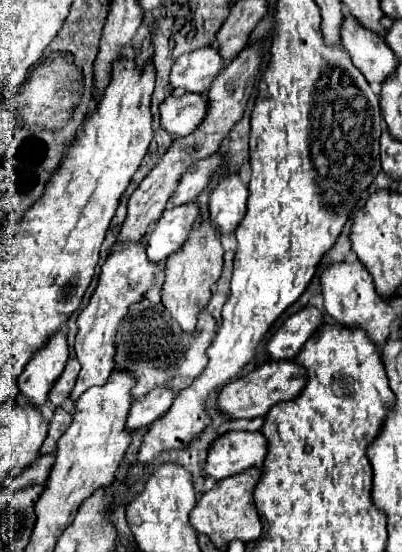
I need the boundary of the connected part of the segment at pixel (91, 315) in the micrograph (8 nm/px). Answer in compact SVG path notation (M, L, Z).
M137 240L137 242L123 242L115 246L115 250L109 254L107 262L101 268L99 274L99 284L95 288L95 294L89 300L89 306L79 314L77 318L77 338L75 338L75 352L77 360L81 364L81 372L77 378L77 384L71 392L71 400L75 396L83 394L83 390L103 384L107 376L111 374L111 368L115 364L115 336L117 330L123 322L123 318L129 312L129 306L135 302L141 302L147 294L147 290L155 284L157 274L163 272L161 262L153 262L147 258L147 242Z

